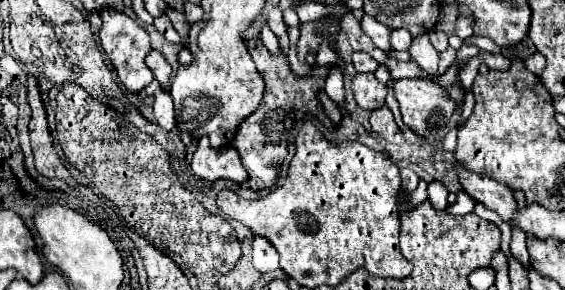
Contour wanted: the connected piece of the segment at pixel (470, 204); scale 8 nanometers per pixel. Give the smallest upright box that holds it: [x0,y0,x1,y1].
[448,190,476,214]

